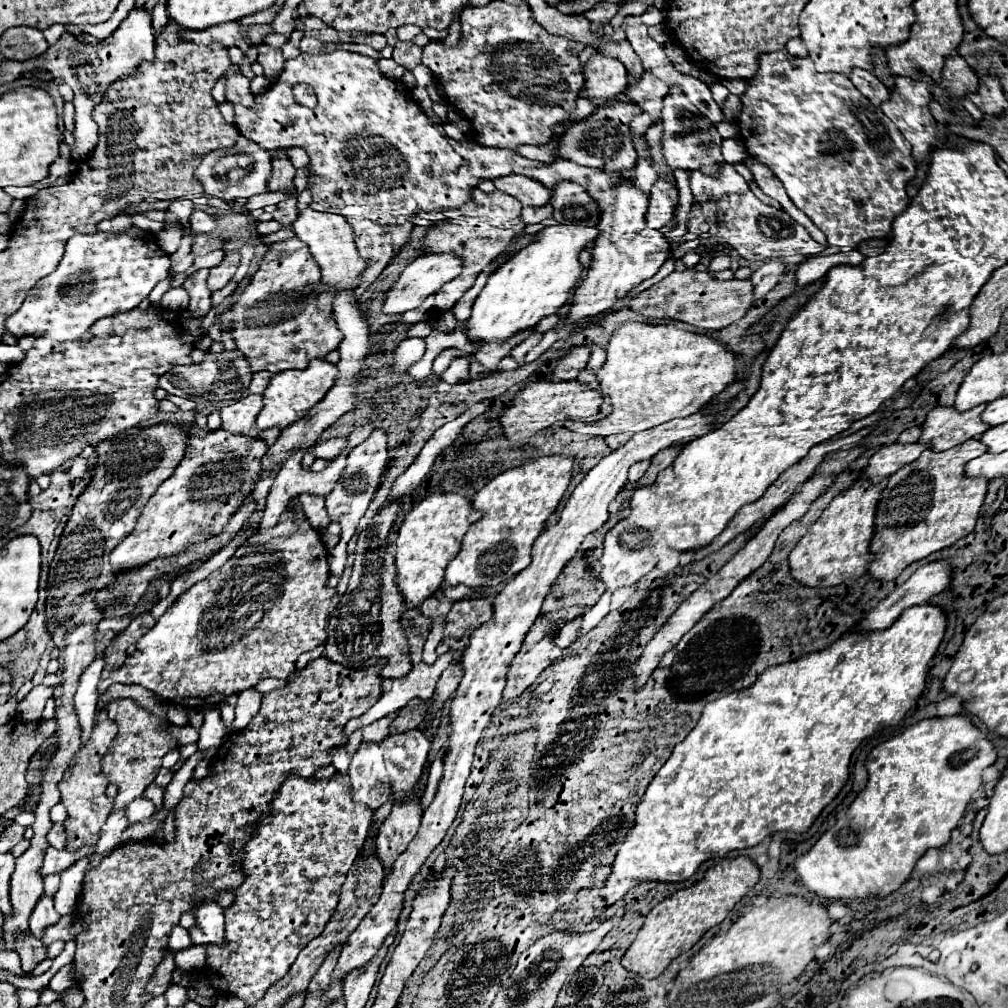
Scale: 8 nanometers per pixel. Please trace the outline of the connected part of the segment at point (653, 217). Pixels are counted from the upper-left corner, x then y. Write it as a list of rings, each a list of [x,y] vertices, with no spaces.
[[[657,179],[653,189],[651,189],[649,209],[647,209],[647,215],[645,215],[647,225],[651,229],[665,227],[669,223],[673,207],[677,205],[677,199],[679,199],[679,191],[671,183]]]

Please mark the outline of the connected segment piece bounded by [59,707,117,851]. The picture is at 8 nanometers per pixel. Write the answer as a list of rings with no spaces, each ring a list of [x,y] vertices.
[[[99,709],[95,713],[95,723],[89,741],[77,751],[77,761],[67,769],[63,779],[59,781],[59,791],[61,791],[61,803],[67,809],[67,819],[65,819],[65,833],[67,833],[67,851],[77,851],[85,845],[93,845],[99,839],[99,831],[105,825],[109,811],[111,811],[111,799],[105,797],[107,781],[101,775],[101,763],[99,757],[107,751],[107,745],[115,739],[117,725],[107,717],[107,709]]]

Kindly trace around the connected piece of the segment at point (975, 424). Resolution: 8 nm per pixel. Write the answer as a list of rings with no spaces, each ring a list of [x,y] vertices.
[[[939,405],[927,413],[919,441],[929,443],[933,451],[957,447],[973,435],[981,435],[989,429],[989,425],[981,419],[983,409],[985,405],[973,407],[971,411],[957,411],[955,407]]]

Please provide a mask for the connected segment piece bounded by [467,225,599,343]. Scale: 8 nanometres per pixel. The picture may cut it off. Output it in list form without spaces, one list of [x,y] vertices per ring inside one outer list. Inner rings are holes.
[[[553,225],[537,231],[529,245],[511,255],[501,267],[489,273],[489,281],[473,303],[469,317],[471,341],[505,341],[519,329],[537,325],[545,315],[563,307],[583,277],[579,253],[599,237],[597,227]]]

